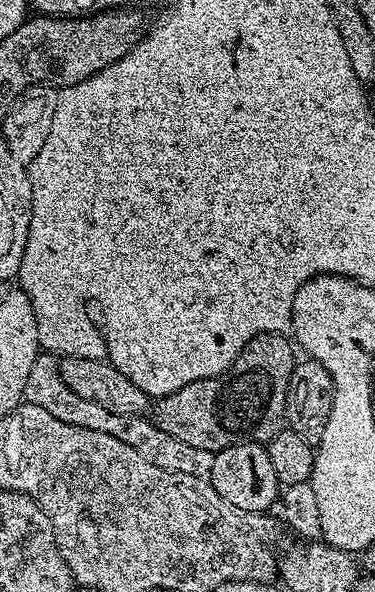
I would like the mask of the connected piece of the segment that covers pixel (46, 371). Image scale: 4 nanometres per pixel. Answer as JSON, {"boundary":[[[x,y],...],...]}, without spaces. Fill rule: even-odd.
{"boundary":[[[40,353],[33,361],[29,369],[29,377],[25,377],[25,389],[23,397],[26,402],[38,405],[40,409],[45,409],[45,413],[53,413],[57,421],[65,421],[69,425],[77,425],[81,429],[106,430],[114,433],[125,445],[137,449],[145,461],[157,465],[157,469],[166,469],[169,473],[186,473],[188,477],[197,477],[198,479],[207,479],[213,469],[215,452],[209,449],[196,449],[194,445],[189,445],[186,441],[180,441],[177,437],[169,437],[156,427],[154,422],[137,415],[116,415],[108,418],[108,423],[103,423],[105,413],[101,405],[93,405],[93,401],[85,401],[85,397],[77,397],[69,385],[61,377],[59,368],[59,359],[51,353]]]}

